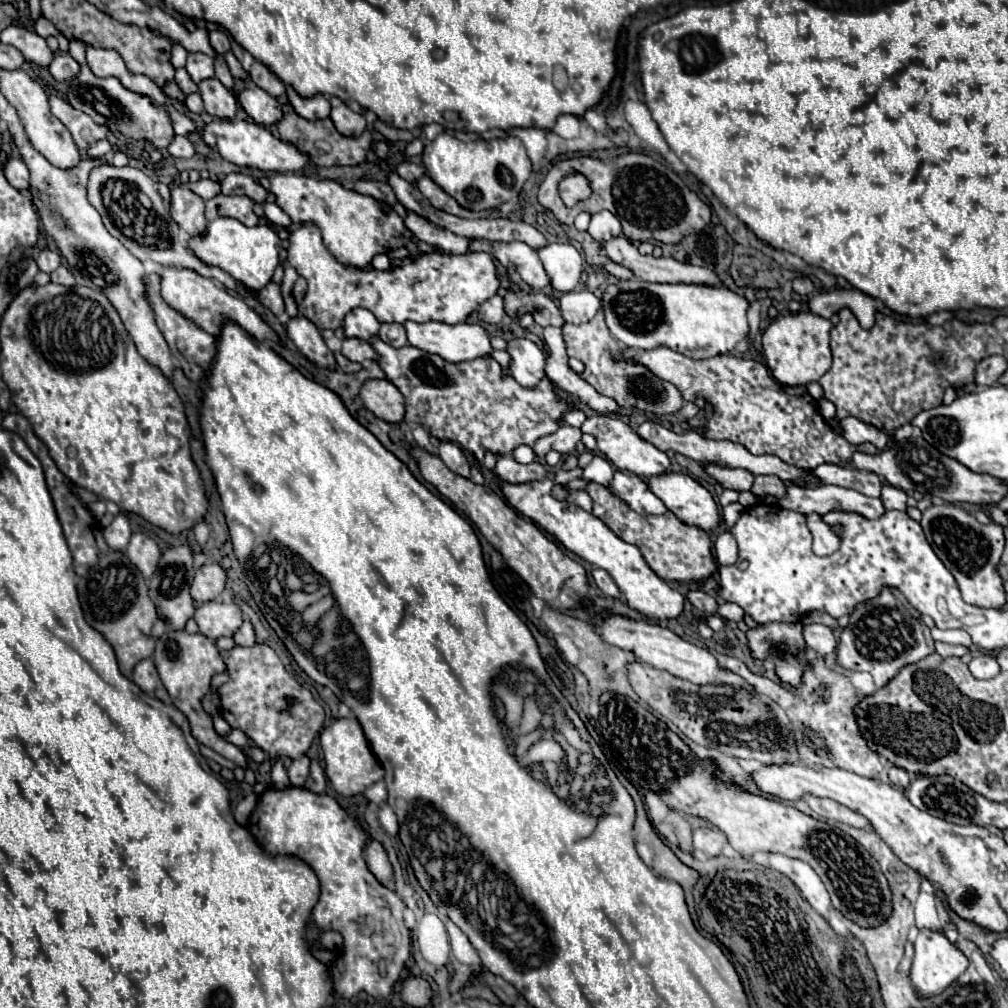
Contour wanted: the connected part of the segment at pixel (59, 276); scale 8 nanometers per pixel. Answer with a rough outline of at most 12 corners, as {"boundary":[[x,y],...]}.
{"boundary":[[65,266],[51,274],[55,284],[73,286],[73,274]]}

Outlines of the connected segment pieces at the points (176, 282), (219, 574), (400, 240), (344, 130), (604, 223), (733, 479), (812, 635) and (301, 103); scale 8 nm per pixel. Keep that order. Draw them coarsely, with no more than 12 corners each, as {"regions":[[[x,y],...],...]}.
{"regions":[[[161,270],[169,306],[211,336],[235,322],[257,340],[279,336],[239,296],[193,270]],[[219,564],[197,568],[191,584],[195,602],[223,592],[227,576]],[[301,174],[257,182],[343,264],[413,238],[395,210]],[[345,104],[331,110],[343,136],[359,136],[365,118]],[[601,210],[591,216],[587,232],[607,242],[621,236],[619,220]],[[705,466],[725,488],[751,490],[753,474],[747,470],[727,470]],[[805,626],[807,646],[821,654],[837,648],[827,626]],[[291,86],[287,96],[305,120],[329,116],[331,106],[321,94],[301,98]]]}

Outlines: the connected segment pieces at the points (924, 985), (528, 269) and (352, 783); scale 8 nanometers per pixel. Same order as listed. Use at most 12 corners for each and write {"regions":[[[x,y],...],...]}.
{"regions":[[[919,930],[911,982],[943,992],[969,966],[941,930]],[[469,240],[469,254],[489,252],[537,290],[549,274],[525,242]],[[357,718],[319,735],[331,786],[353,796],[383,778]]]}

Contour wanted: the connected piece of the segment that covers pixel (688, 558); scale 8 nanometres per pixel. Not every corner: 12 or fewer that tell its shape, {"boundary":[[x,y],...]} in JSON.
{"boundary":[[589,482],[593,514],[667,582],[715,572],[707,534]]}

